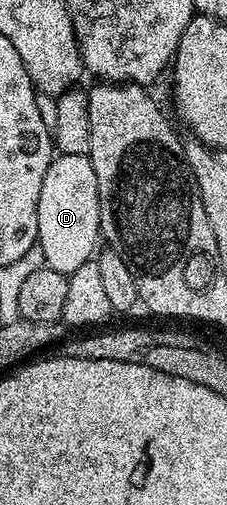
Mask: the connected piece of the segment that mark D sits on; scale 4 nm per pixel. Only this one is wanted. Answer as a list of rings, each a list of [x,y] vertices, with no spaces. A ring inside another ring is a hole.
[[[59,154],[54,157],[45,170],[45,182],[41,182],[41,198],[37,198],[37,230],[39,238],[37,247],[44,254],[44,265],[64,274],[85,266],[85,262],[96,255],[95,243],[100,243],[101,206],[97,194],[97,174],[93,174],[93,162],[90,155]]]

